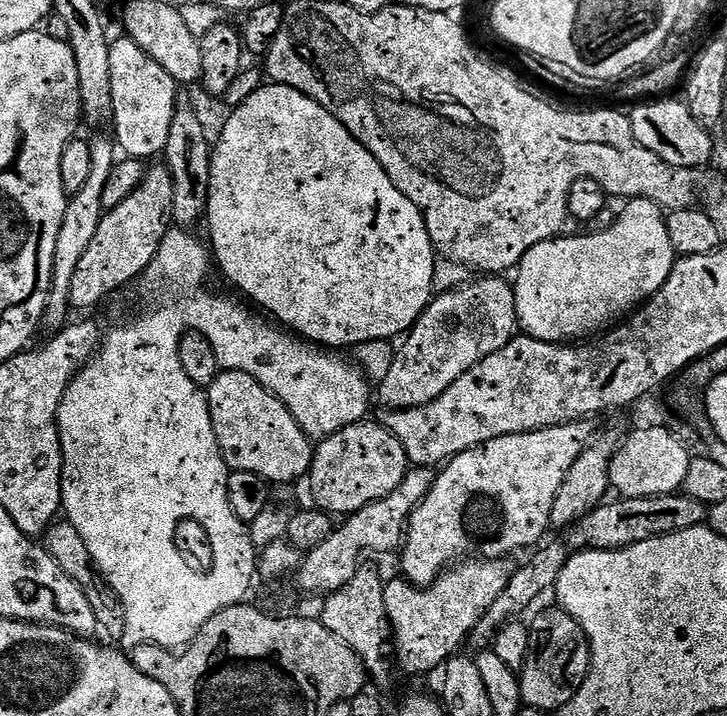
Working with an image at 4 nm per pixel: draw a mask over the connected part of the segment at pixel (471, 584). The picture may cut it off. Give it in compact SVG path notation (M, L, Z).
M473 558L447 569L426 588L417 588L403 578L389 579L384 585L384 601L401 666L408 672L432 672L457 655L460 643L471 637L498 594L506 590L514 571L512 563L508 558Z

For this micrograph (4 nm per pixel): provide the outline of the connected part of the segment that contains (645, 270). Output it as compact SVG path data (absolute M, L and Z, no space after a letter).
M629 200L623 206L624 212L622 208L610 230L547 240L534 246L520 259L514 272L514 287L516 318L523 335L551 344L580 342L595 337L651 300L653 294L667 282L678 257L674 246L670 246L665 209L649 200Z

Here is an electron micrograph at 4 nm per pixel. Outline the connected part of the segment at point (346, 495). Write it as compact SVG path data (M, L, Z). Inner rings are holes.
M365 418L354 426L346 426L346 430L338 430L338 434L328 436L315 445L312 467L308 470L306 484L312 487L312 496L316 499L317 509L329 514L337 514L336 512L351 514L398 490L409 471L408 455L406 450L402 450L402 442L398 442L398 438L394 438L394 434L390 434L390 430L386 430L383 423L376 421L375 424L372 418Z

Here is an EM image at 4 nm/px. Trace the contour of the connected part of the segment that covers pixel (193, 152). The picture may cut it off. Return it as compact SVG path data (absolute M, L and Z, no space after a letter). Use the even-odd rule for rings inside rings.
M184 94L176 97L174 122L170 126L170 138L166 142L162 156L174 178L174 206L172 218L177 228L195 229L195 224L205 219L208 211L208 191L210 190L210 166L213 145L208 144L208 132L200 121L198 113L192 109Z

